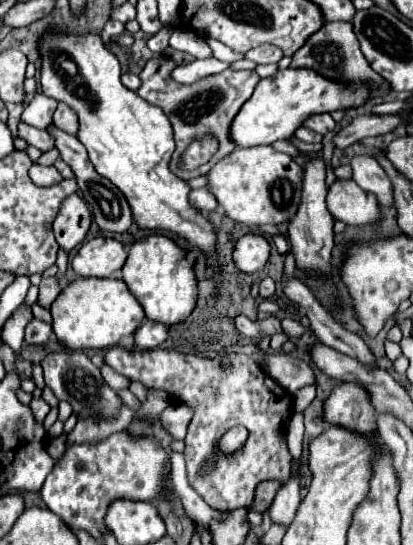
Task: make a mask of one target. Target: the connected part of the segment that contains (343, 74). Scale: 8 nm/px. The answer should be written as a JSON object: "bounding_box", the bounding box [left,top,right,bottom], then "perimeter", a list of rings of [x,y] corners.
{"bounding_box":[290,21,390,97],"perimeter":[[[326,21],[292,55],[290,67],[310,67],[310,69],[318,71],[320,75],[326,75],[326,77],[338,79],[338,81],[366,81],[374,89],[374,97],[386,95],[390,91],[390,85],[382,77],[378,77],[378,73],[370,71],[370,65],[366,63],[360,47],[358,47],[358,39],[352,31],[352,23],[348,23],[348,21]]]}

